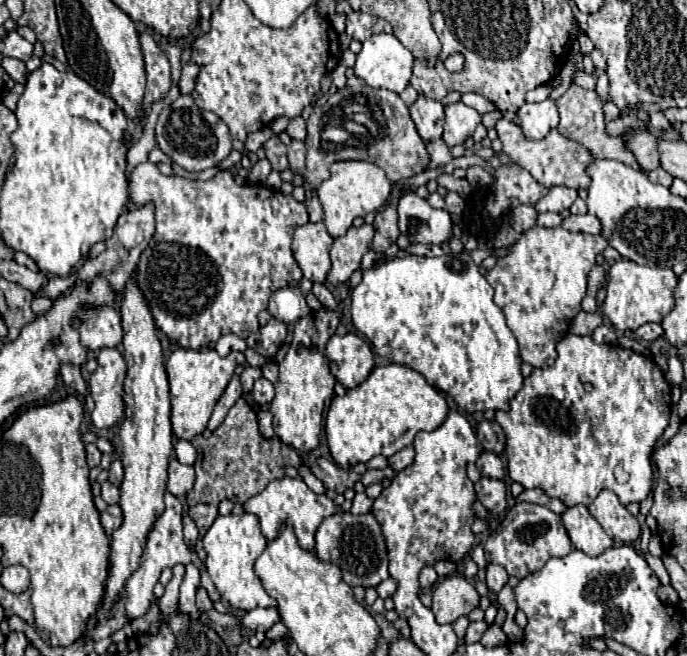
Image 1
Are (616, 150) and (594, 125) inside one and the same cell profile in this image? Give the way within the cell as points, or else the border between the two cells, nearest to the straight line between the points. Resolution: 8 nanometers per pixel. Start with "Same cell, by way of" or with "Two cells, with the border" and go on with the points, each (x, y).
Same cell, by way of (597, 136)

